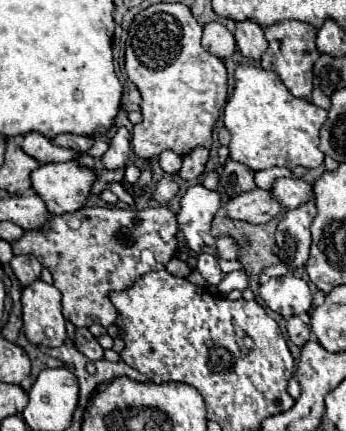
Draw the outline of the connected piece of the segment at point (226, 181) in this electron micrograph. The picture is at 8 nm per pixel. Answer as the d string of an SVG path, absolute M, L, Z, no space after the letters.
M229 157L225 161L225 165L223 165L219 187L229 197L235 197L239 193L251 191L251 189L255 189L255 171L251 167L247 167L247 165L239 163L239 161L233 161Z

